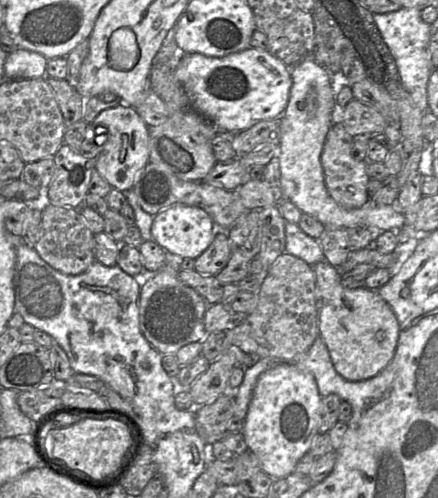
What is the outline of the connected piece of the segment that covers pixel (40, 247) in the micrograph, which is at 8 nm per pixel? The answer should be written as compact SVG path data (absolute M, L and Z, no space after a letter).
M47 202L43 204L41 233L34 248L54 269L65 274L78 275L96 261L94 235L78 209Z

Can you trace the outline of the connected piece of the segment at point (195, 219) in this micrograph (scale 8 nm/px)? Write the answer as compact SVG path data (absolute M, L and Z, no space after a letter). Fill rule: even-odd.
M174 204L163 209L154 215L151 227L152 240L165 251L193 259L209 247L217 231L212 217L204 209L186 204Z

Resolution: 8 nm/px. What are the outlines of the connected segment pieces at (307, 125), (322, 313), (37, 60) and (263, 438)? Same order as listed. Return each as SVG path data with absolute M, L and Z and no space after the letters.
M312 57L305 58L291 67L292 85L290 89L287 106L280 116L280 142L278 147L278 158L280 164L280 185L287 200L302 211L314 216L322 222L326 228L350 228L365 226L376 232L387 230L400 230L405 223L405 217L396 205L377 205L369 202L367 205L347 209L339 205L329 194L321 163L321 155L329 130L332 126L332 113L335 108L336 96L334 93L334 83L332 86L331 75L328 71L320 66Z
M327 261L313 265L319 308L319 336L325 341L333 365L348 381L377 377L395 357L400 327L390 305L366 287L350 289L343 284L342 273Z
M17 49L8 54L4 63L5 80L44 78L48 59L40 53Z
M278 363L259 378L243 434L248 450L255 454L269 477L278 480L294 473L298 461L310 451L321 425L321 404L314 376L293 363Z

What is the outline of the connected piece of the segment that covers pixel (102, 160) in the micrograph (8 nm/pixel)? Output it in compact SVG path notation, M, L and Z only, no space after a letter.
M119 105L100 112L86 128L87 139L80 148L80 155L95 159L94 169L120 191L131 190L139 175L149 163L149 127L135 108Z

